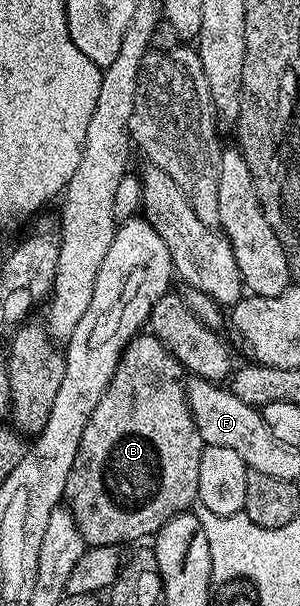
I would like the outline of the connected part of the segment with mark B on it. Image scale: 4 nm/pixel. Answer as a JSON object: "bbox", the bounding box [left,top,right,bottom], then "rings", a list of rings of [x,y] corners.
{"bbox":[64,334,201,546],"rings":[[[138,334],[121,355],[111,382],[105,387],[99,406],[79,438],[79,454],[67,478],[64,503],[79,526],[79,534],[89,546],[116,544],[152,537],[171,518],[194,507],[199,490],[201,431],[193,421],[193,412],[185,398],[181,363],[152,334]]]}

